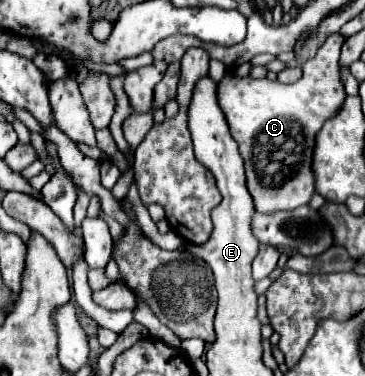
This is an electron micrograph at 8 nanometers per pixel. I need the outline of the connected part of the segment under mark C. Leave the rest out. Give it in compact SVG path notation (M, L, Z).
M339 34L329 36L317 56L303 64L303 76L295 84L271 82L267 78L237 80L229 74L219 82L219 106L225 118L231 118L231 136L239 144L239 154L245 160L247 188L257 212L295 210L297 206L309 204L315 194L315 136L325 120L337 116L347 98L339 76L339 52L343 42Z

